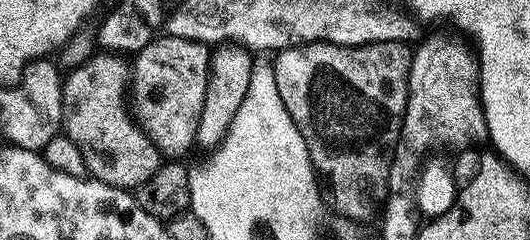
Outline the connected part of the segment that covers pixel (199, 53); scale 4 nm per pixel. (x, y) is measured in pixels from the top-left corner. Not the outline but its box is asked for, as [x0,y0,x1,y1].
[128,35,211,159]

